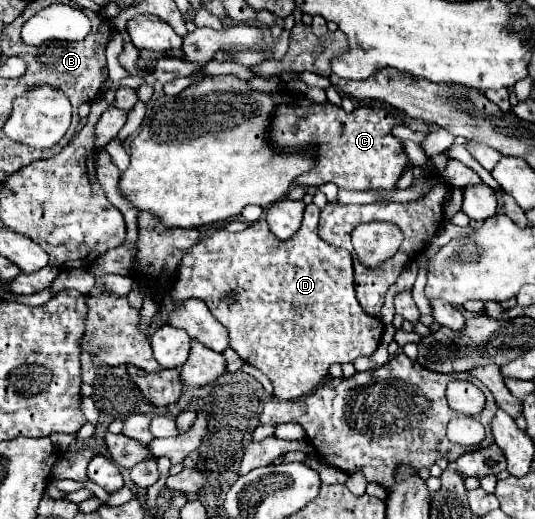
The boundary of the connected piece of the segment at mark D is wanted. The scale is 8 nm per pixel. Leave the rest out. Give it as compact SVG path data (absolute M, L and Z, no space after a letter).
M311 203L305 209L299 231L287 241L277 239L269 231L265 219L259 219L239 233L221 229L201 239L183 255L177 283L161 299L159 309L163 323L167 323L167 315L185 299L197 297L205 301L213 317L227 327L231 347L237 351L237 355L245 363L261 369L273 383L273 395L283 401L309 395L327 379L329 365L353 363L361 355L373 355L381 341L383 323L381 319L367 315L355 299L351 253L325 243L317 235L317 221L319 207Z

